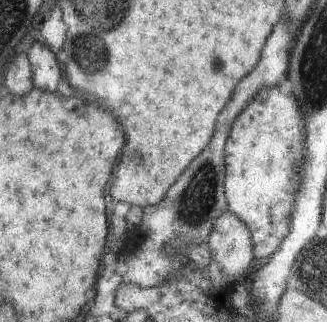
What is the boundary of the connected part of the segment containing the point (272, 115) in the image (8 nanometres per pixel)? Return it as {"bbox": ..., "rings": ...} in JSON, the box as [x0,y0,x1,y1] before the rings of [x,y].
{"bbox":[224,85,306,259],"rings":[[[280,85],[262,87],[239,113],[233,122],[224,145],[226,178],[224,192],[228,209],[249,228],[252,235],[253,253],[257,259],[267,259],[280,250],[290,232],[290,218],[295,200],[302,186],[302,167],[306,154],[306,129],[304,115],[293,92],[284,93]]]}

